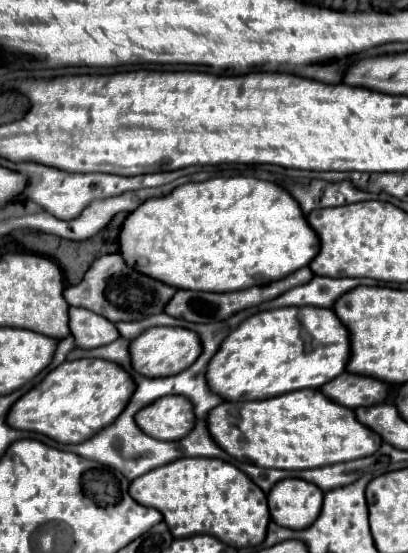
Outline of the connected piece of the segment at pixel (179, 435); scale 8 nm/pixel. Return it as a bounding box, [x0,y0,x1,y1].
[137,395,195,441]

